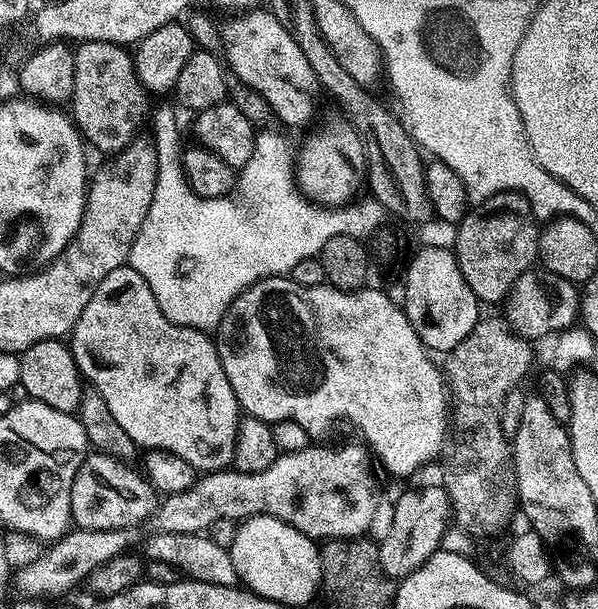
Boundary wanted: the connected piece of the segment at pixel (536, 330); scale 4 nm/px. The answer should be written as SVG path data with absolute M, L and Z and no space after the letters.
M537 266L532 270L519 274L507 299L504 301L504 315L513 330L530 342L537 342L540 336L552 337L565 329L574 327L581 315L581 294L578 285L567 278L559 278L559 274L546 272Z

